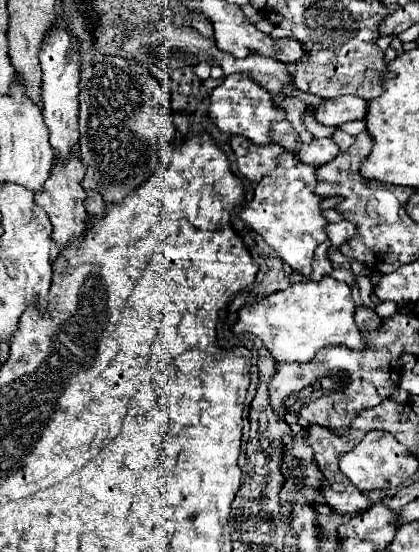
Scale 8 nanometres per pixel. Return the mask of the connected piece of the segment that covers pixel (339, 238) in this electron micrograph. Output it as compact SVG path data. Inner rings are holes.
M342 220L342 222L328 226L328 240L334 248L340 248L344 242L352 240L354 236L356 236L356 224L352 224L348 220Z

